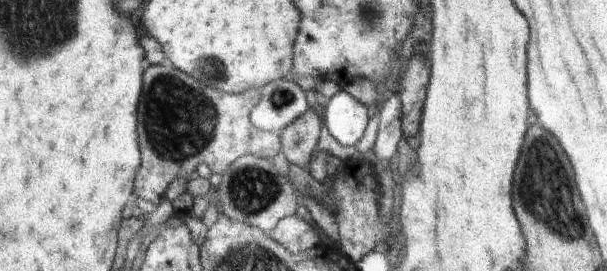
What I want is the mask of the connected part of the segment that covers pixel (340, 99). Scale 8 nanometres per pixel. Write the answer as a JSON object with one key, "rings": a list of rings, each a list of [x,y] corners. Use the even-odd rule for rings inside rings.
{"rings":[[[341,90],[323,111],[323,124],[340,145],[363,148],[361,138],[369,121],[366,106]]]}

